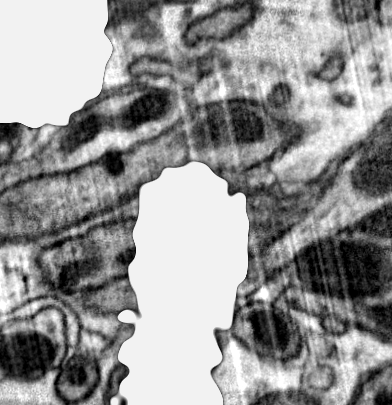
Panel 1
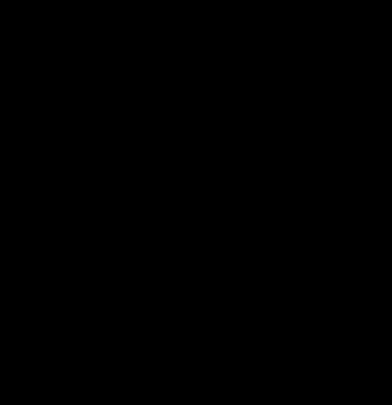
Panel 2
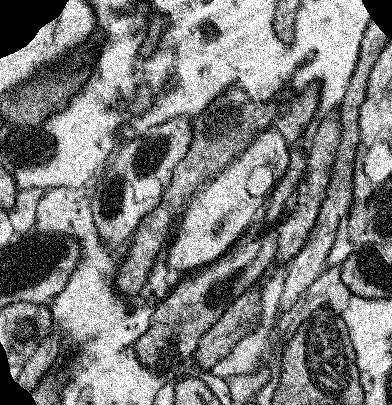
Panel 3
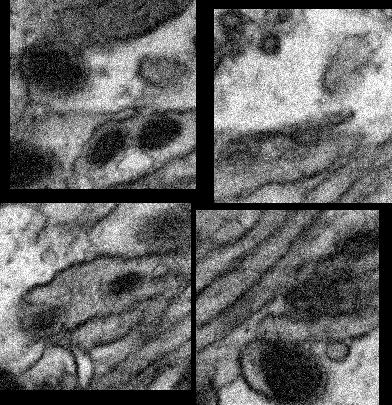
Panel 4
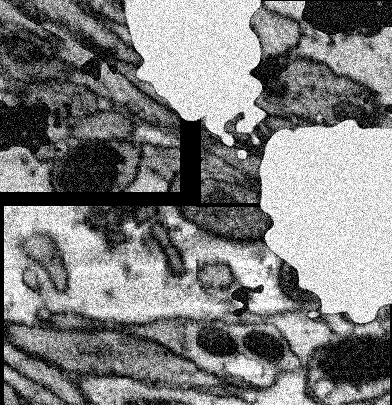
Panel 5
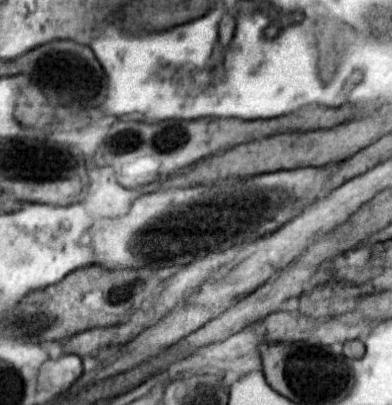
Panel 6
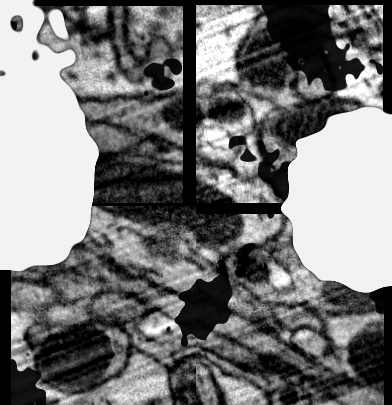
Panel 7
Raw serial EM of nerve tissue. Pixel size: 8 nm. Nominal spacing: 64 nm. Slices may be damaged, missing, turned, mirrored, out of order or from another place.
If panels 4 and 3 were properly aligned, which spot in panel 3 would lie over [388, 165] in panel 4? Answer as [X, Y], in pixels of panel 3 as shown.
[370, 76]

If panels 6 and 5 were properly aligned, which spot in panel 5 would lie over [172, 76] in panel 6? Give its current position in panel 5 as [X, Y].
[210, 279]

